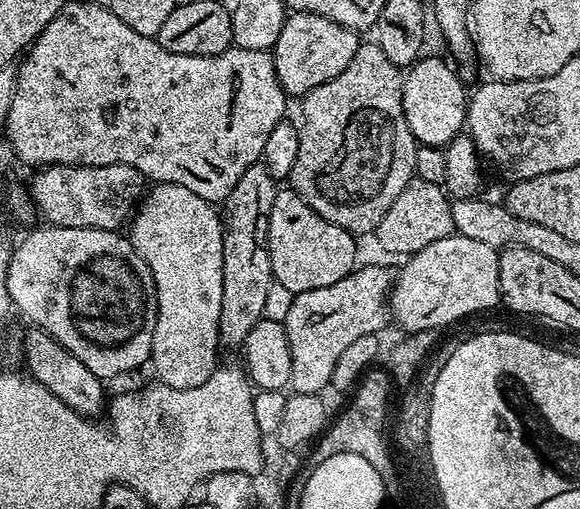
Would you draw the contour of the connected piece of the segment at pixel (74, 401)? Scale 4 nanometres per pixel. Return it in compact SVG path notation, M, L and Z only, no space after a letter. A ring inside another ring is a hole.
M31 328L28 331L23 338L23 362L27 365L26 373L35 378L37 384L49 388L49 392L53 396L57 396L57 400L61 400L61 404L73 408L73 412L83 415L84 418L94 419L98 415L95 413L99 409L100 413L105 406L105 398L103 402L104 379L89 372L89 368L85 368L85 364L81 364L81 360L77 360L77 356L73 356L73 352L69 352L69 348L65 348L57 340L53 340L53 336L49 336L49 332L38 328Z

